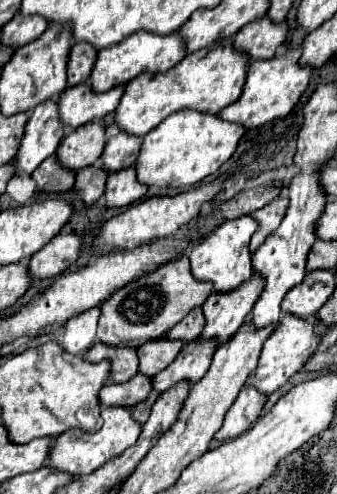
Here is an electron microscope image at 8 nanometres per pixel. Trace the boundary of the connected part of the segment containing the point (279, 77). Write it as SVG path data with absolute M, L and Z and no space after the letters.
M301 48L287 50L285 54L273 56L269 60L251 60L241 98L229 104L227 108L223 108L219 112L219 118L243 124L247 128L261 126L265 122L271 122L273 118L285 118L293 110L293 106L299 102L301 94L307 90L311 74L313 74L313 68L301 66L299 58L301 58Z

